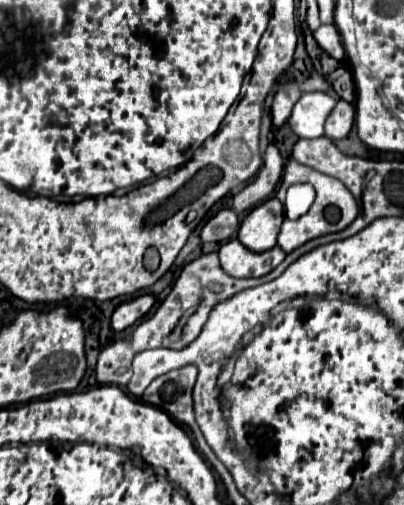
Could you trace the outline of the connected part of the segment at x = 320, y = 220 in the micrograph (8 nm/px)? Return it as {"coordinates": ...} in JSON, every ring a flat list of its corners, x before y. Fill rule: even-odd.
{"coordinates":[[290,159,286,163,286,169,284,169,284,177,282,177,282,183,280,183,280,189,276,193,278,199,284,199,286,195,286,189,292,185,292,183,310,183,314,185,316,189,316,201,314,205,310,207,310,211,294,221,286,219,282,229,280,229,280,235,278,235,278,245,290,253,292,249,300,247,302,243,314,239,314,237,320,237,320,235,326,235,326,233,336,233,340,229,344,229,346,225,350,225,354,221,354,217,358,215,358,205,354,201,354,197,350,195,350,191,346,191,346,187,342,187,342,183,338,183,338,179,330,179,310,167,302,167,298,161]]}

